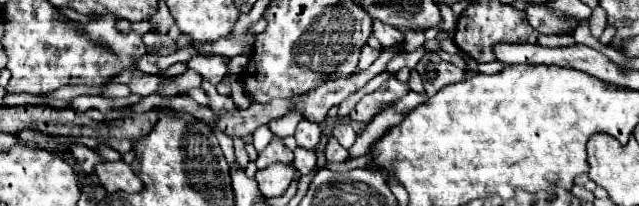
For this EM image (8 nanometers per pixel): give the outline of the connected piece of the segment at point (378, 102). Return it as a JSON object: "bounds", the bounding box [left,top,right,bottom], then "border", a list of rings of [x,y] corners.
{"bounds":[350,80,408,122],"border":[[[396,80],[390,82],[390,88],[388,86],[380,86],[376,92],[364,96],[356,108],[350,112],[350,120],[356,120],[356,122],[370,122],[384,106],[388,104],[394,104],[400,96],[404,96],[408,92],[408,84],[402,84],[402,86],[396,86]]]}

